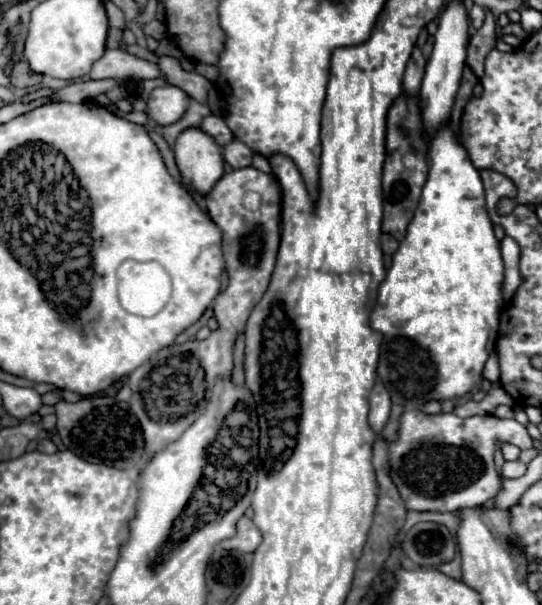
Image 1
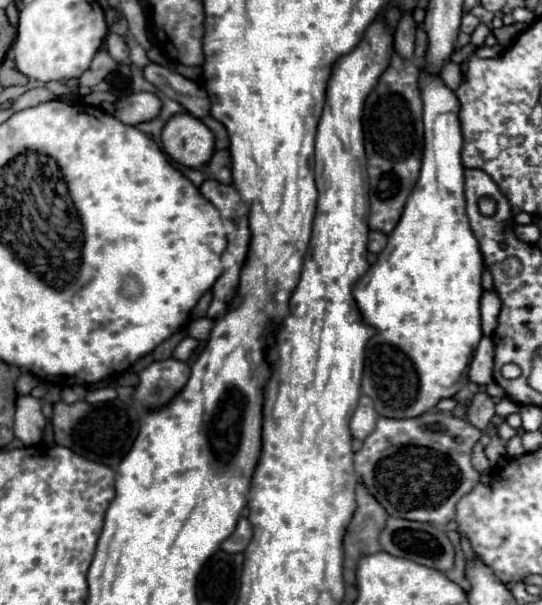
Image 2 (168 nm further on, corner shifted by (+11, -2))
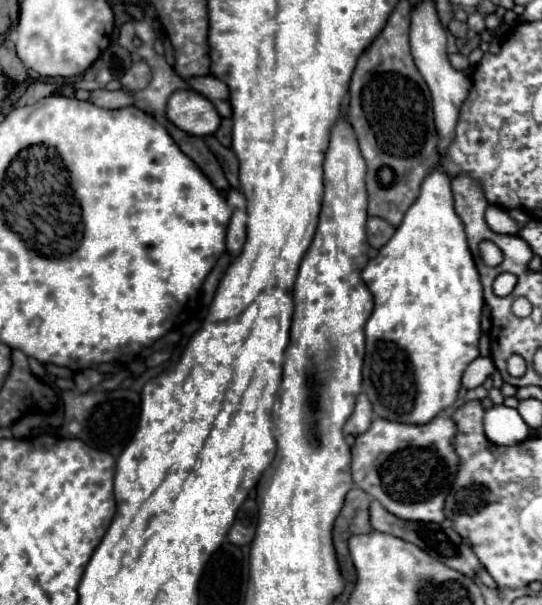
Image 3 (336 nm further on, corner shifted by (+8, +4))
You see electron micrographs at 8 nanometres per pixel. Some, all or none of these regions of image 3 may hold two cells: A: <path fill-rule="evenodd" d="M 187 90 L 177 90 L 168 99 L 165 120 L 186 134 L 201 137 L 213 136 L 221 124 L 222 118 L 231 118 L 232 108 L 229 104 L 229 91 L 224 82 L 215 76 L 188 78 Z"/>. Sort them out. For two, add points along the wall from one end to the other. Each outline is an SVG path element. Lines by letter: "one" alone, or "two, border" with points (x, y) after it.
A: two, border (189, 89), (191, 88), (203, 95), (212, 104), (221, 118)

